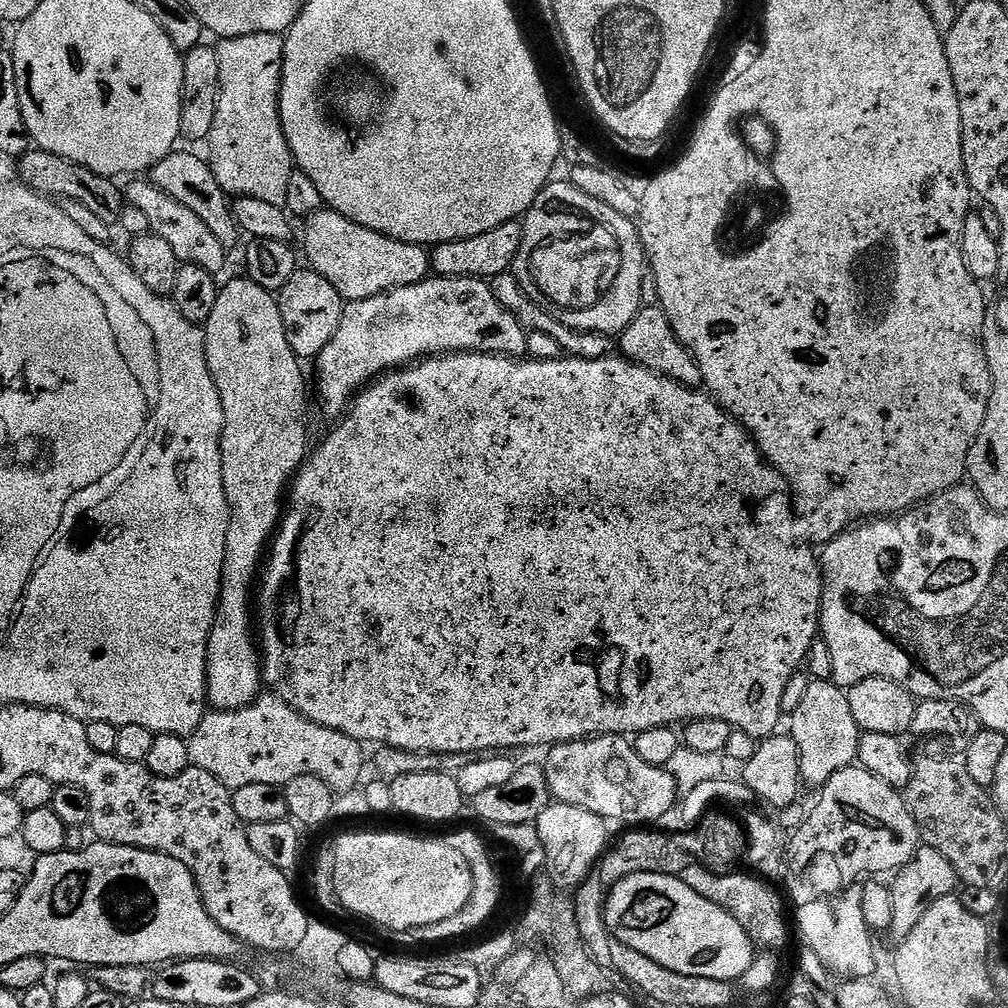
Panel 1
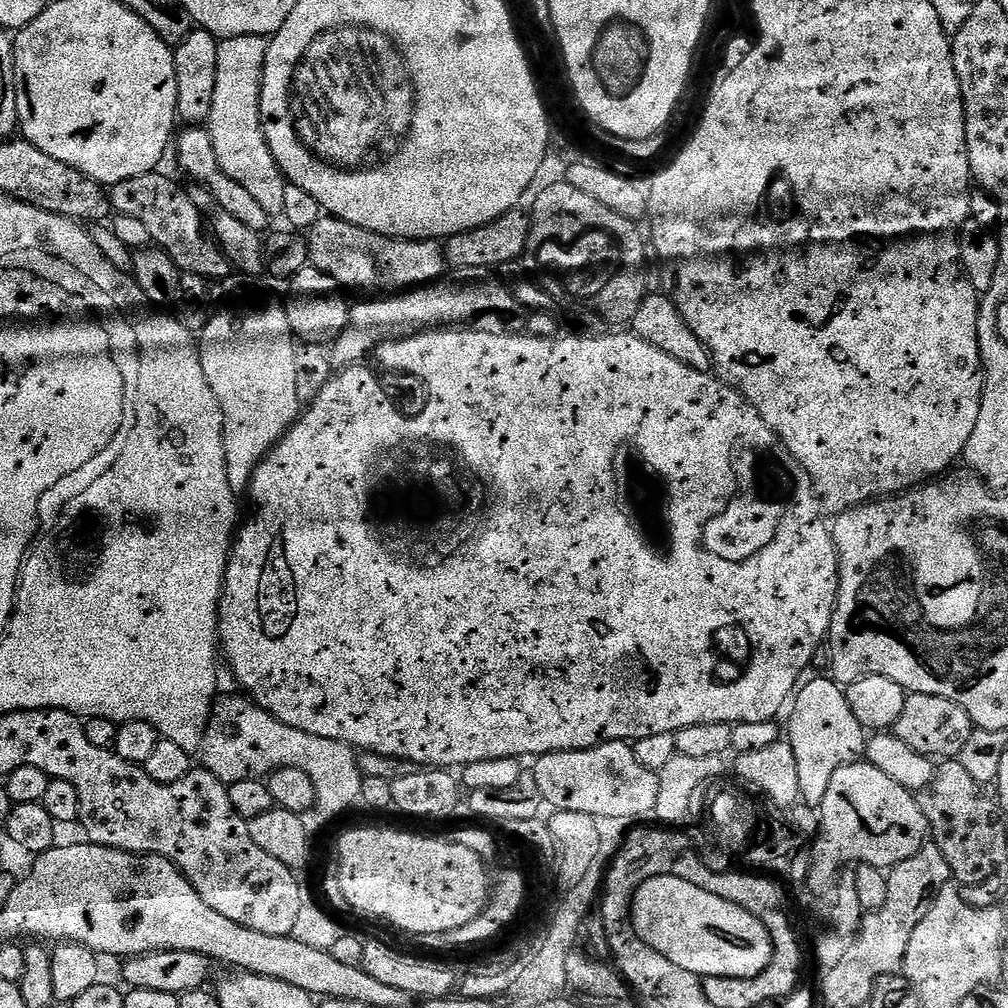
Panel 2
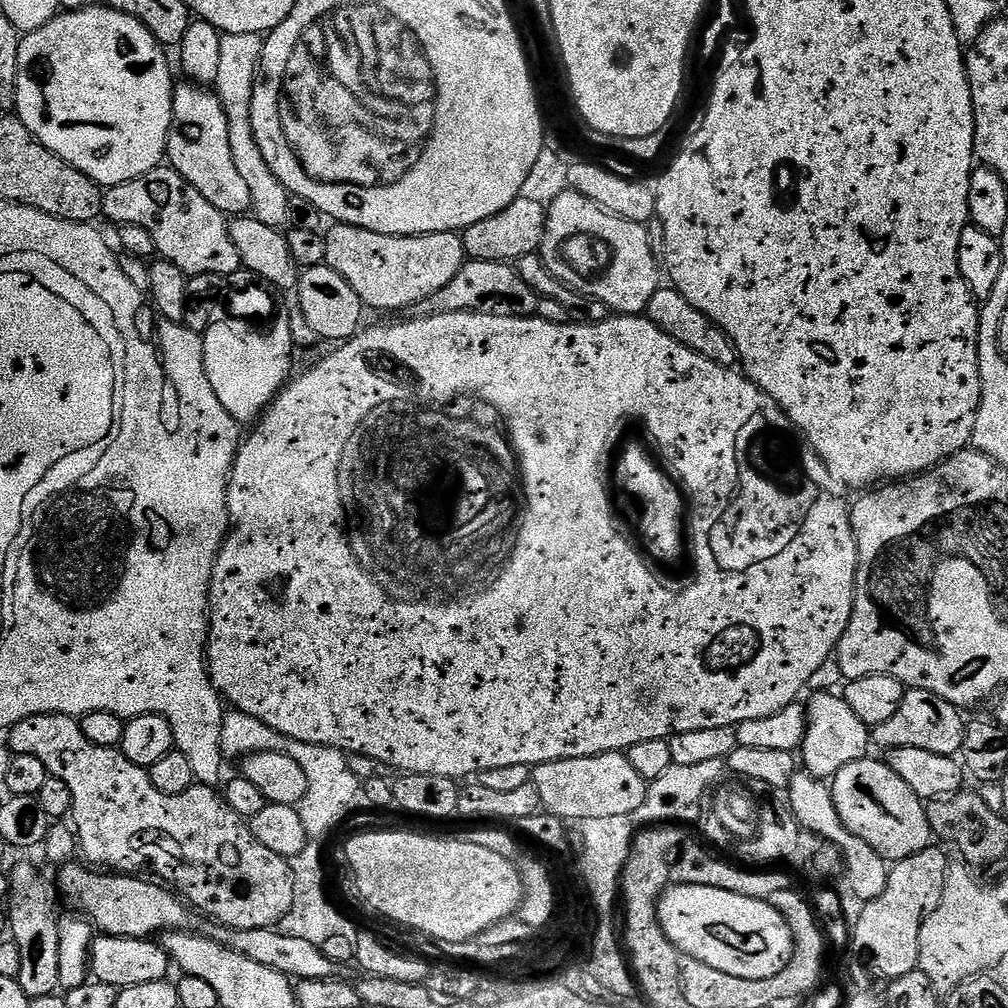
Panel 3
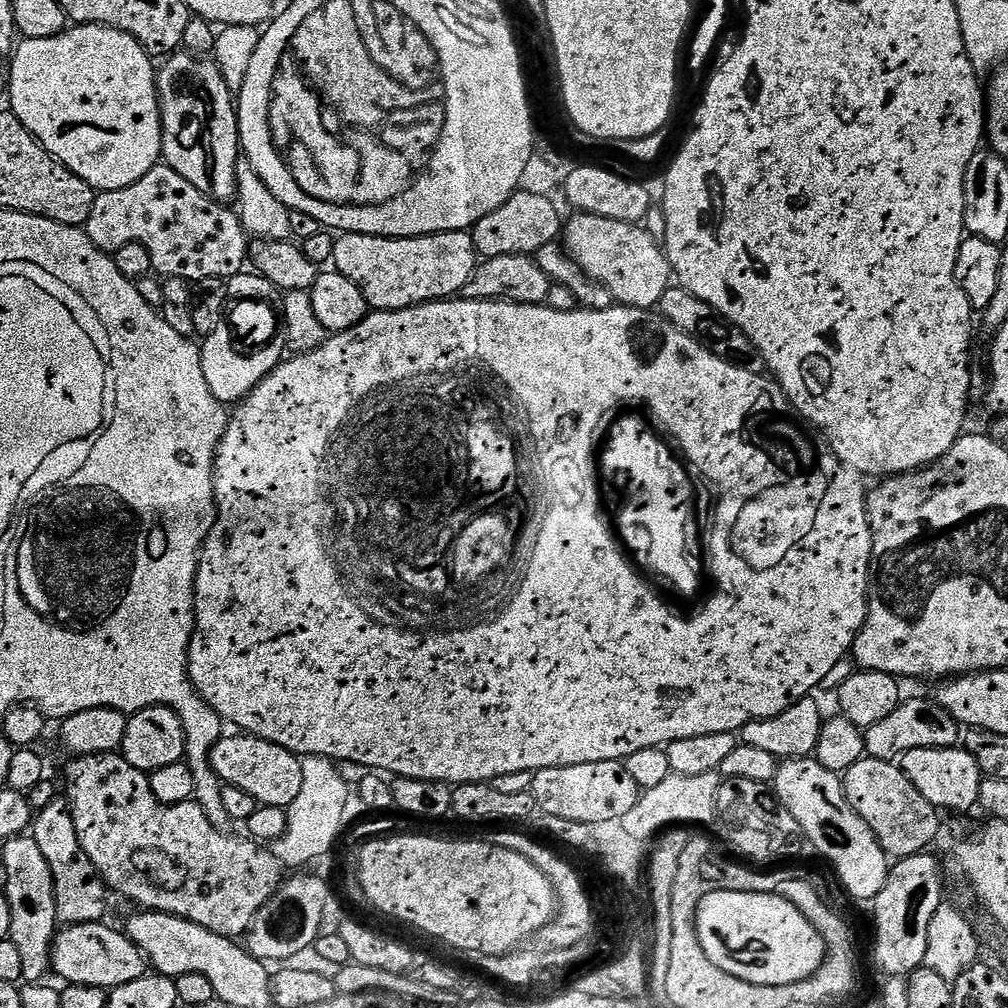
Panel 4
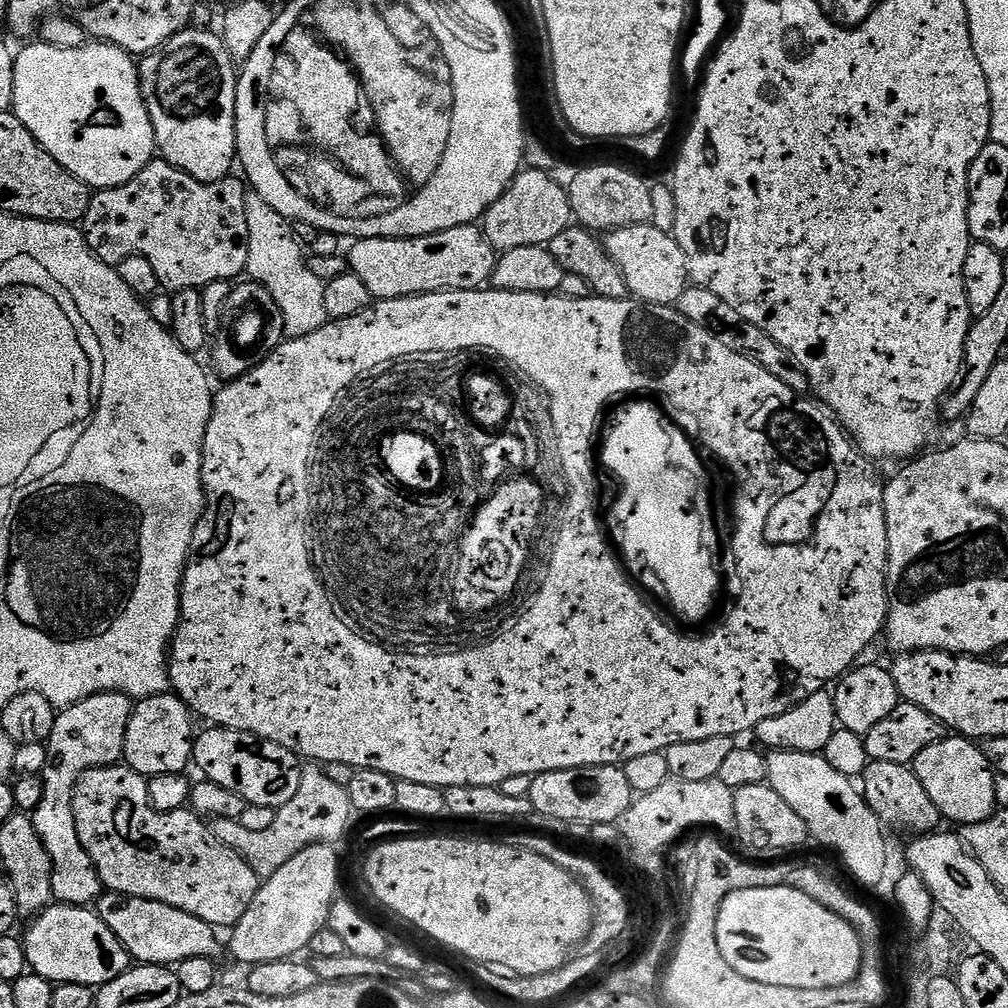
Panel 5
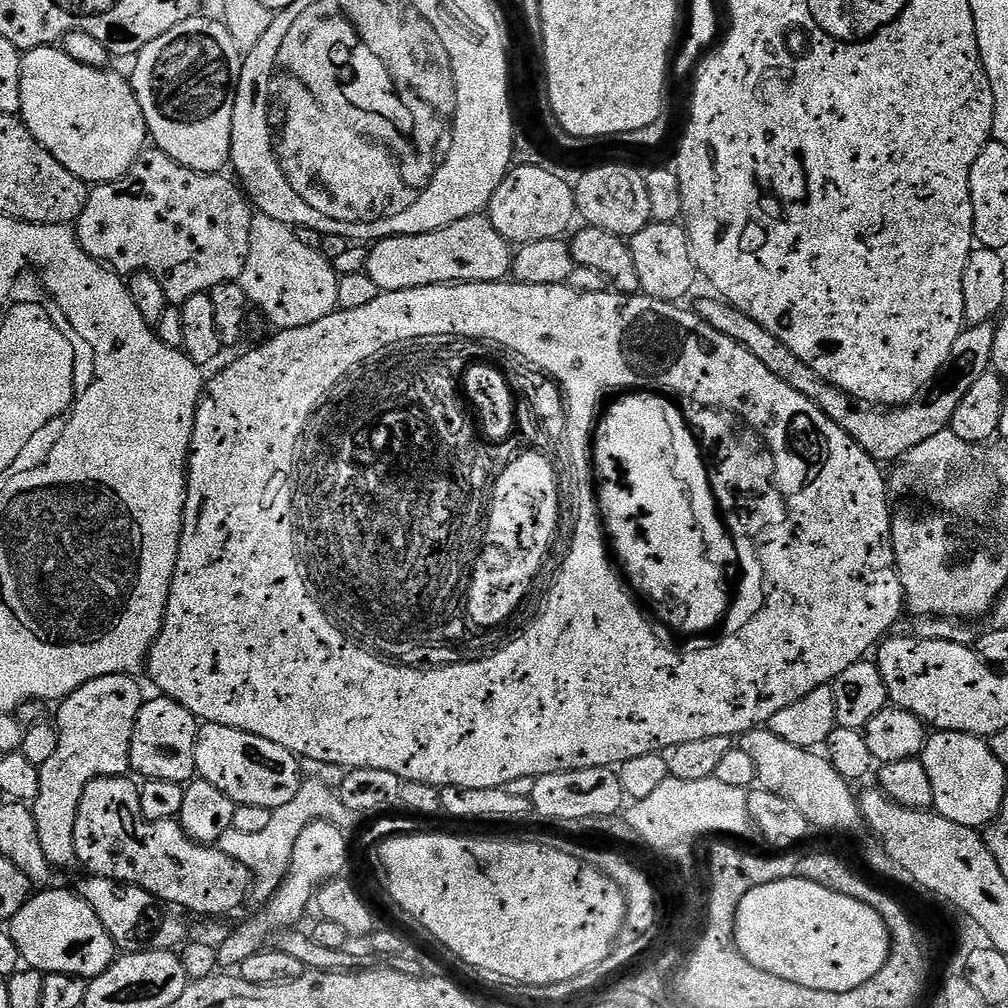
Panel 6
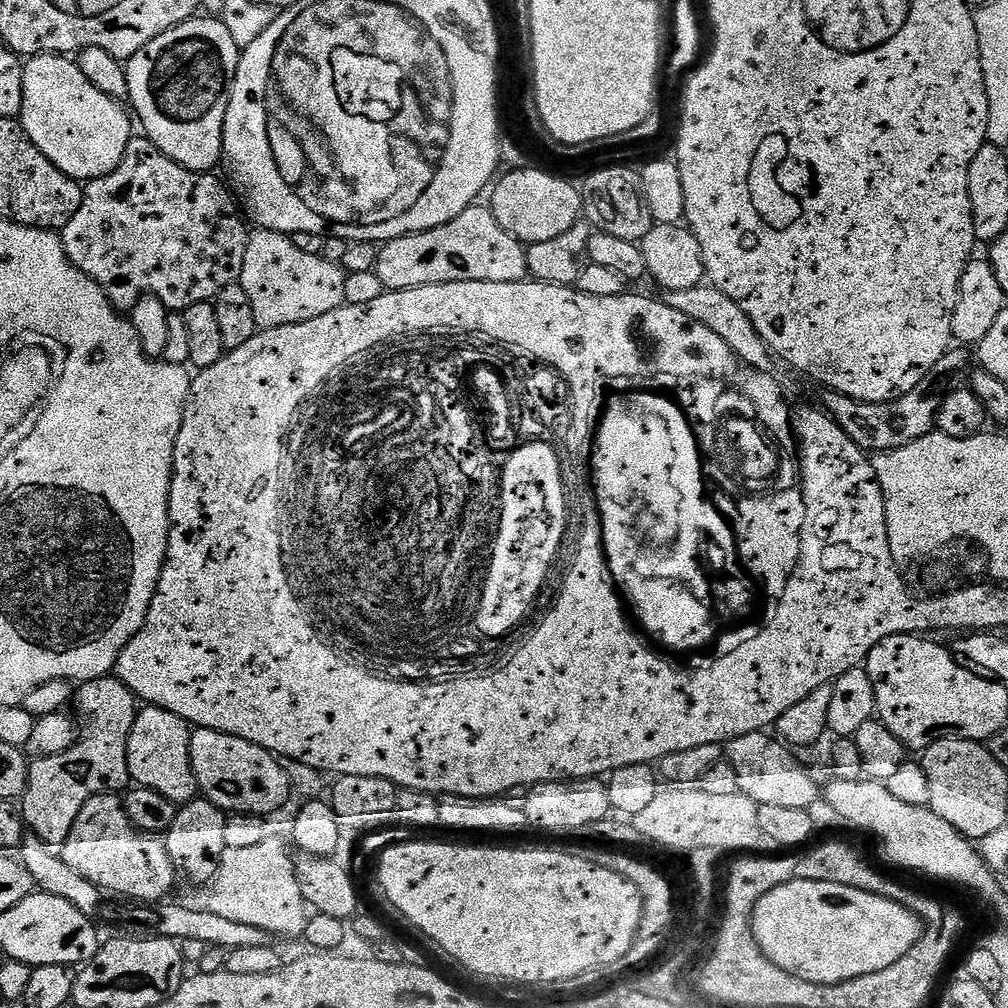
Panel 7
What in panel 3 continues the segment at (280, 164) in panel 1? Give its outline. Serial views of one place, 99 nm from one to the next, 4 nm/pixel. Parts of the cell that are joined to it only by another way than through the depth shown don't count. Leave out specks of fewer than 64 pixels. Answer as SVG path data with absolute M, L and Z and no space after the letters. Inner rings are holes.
M224 34L221 35L219 51L218 76L214 83L215 91L223 102L224 112L228 116L228 133L230 134L230 154L234 158L234 166L238 175L246 182L250 190L252 203L251 215L258 222L266 222L266 226L283 229L287 225L287 204L290 194L274 178L270 166L266 166L266 158L258 150L258 144L252 134L252 85L256 79L256 69L260 66L260 55L264 49L265 37L261 34Z

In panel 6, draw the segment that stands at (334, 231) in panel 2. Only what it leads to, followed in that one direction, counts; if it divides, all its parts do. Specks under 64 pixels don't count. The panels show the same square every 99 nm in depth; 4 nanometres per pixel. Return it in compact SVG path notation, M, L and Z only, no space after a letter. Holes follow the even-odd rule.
M487 215L462 218L445 228L439 228L426 234L413 236L388 236L385 240L377 240L368 248L368 276L381 292L397 292L398 290L414 290L418 286L434 286L435 284L494 284L503 281L511 273L513 245L508 243L498 230L489 222Z

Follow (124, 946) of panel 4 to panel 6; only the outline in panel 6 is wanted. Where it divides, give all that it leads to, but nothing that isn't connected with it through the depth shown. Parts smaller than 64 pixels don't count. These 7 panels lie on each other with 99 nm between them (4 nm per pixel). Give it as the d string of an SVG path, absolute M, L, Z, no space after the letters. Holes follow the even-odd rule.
M56 887L30 895L11 920L11 938L20 952L21 961L27 967L45 974L57 972L67 976L80 976L86 981L93 980L116 961L116 943L110 938L110 934L106 934L102 922L98 922L98 914L90 910L90 906L80 895L75 891L67 892L64 888Z

